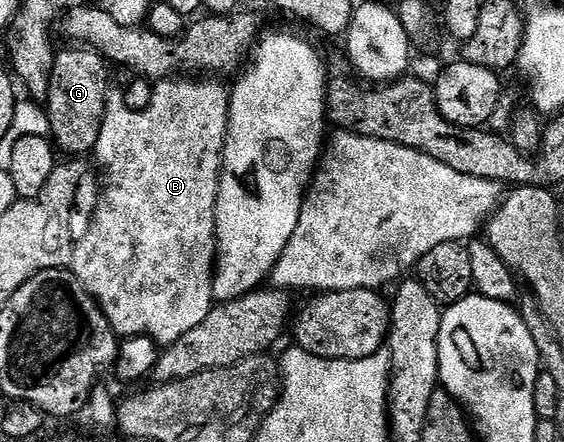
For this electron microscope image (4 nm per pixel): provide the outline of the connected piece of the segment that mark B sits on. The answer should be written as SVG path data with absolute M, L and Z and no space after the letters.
M174 77L158 82L153 89L151 105L145 111L127 109L124 88L110 84L105 98L105 116L103 125L99 129L99 141L95 148L97 163L105 170L109 184L105 192L97 199L97 208L93 211L93 220L85 231L85 236L76 240L73 248L71 270L83 289L100 305L107 321L113 326L118 336L146 335L158 345L168 345L179 341L183 333L195 329L203 317L215 306L213 297L213 272L217 261L217 194L221 184L221 153L225 149L225 130L229 124L229 96L228 86L224 87L222 80L217 77Z

